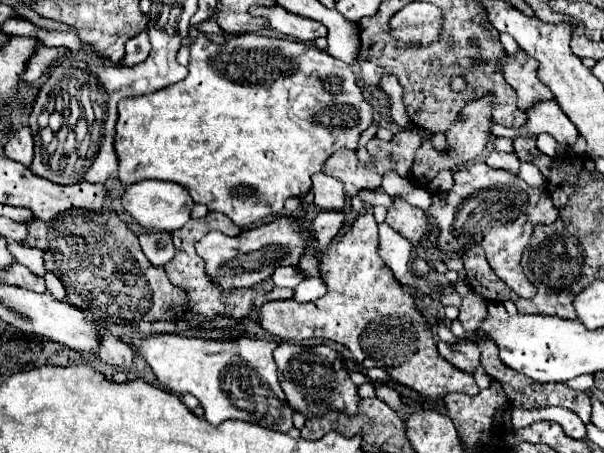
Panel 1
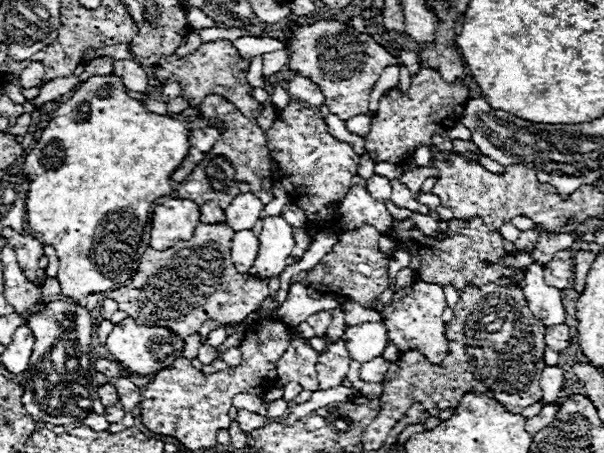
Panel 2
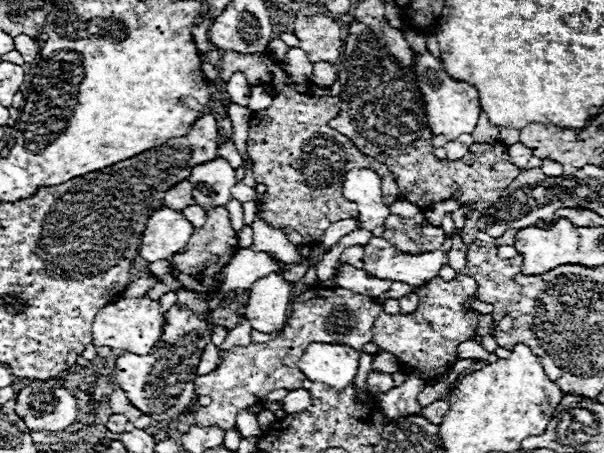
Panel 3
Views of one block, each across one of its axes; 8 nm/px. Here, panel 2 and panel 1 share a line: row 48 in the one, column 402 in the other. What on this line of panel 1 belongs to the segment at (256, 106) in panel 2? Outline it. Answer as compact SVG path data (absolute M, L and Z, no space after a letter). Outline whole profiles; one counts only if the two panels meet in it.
M400 196L392 198L392 208L388 208L386 224L404 238L408 238L414 246L424 242L430 232L426 212L418 206L410 206Z

